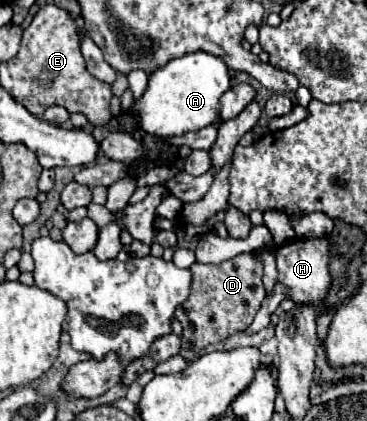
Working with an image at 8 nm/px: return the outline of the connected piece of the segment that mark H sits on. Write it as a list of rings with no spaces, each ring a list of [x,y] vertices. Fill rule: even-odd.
[[[295,239],[287,245],[281,245],[273,251],[279,271],[279,281],[285,285],[289,299],[303,303],[303,301],[323,301],[325,293],[331,287],[329,275],[329,239]]]

